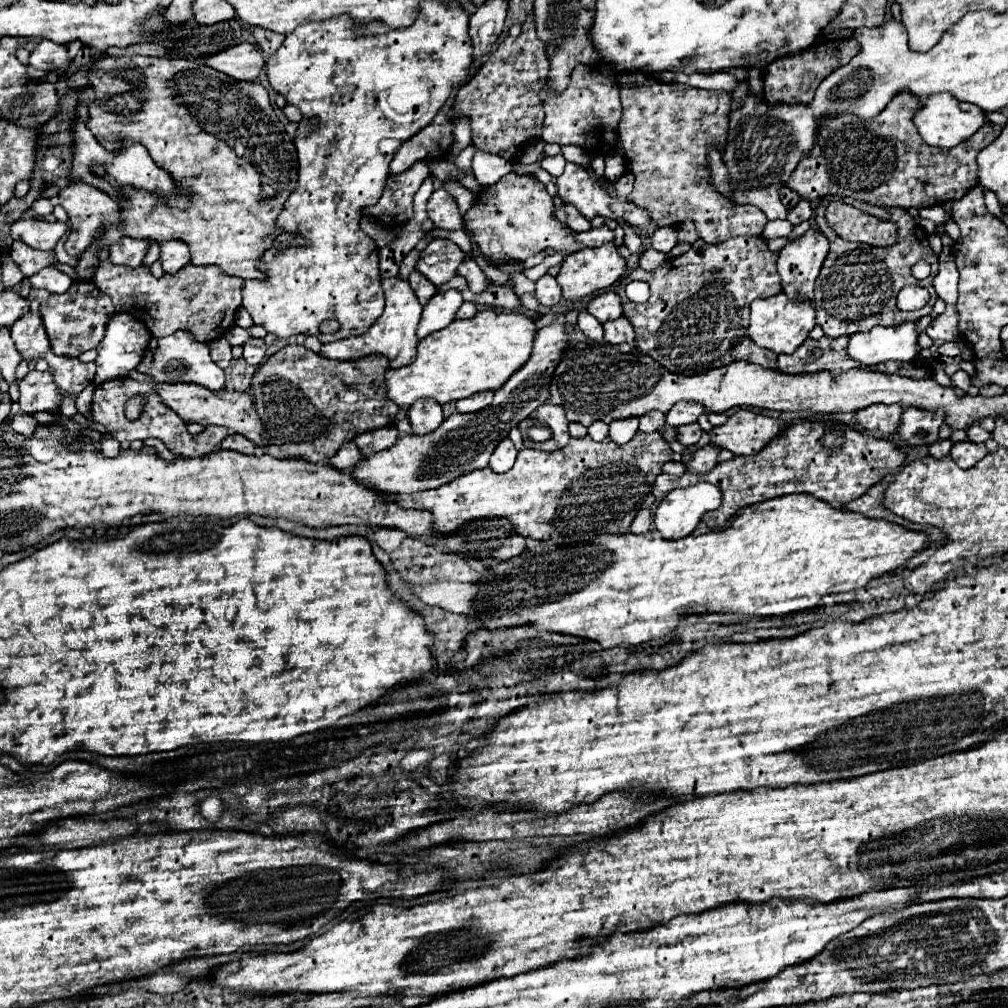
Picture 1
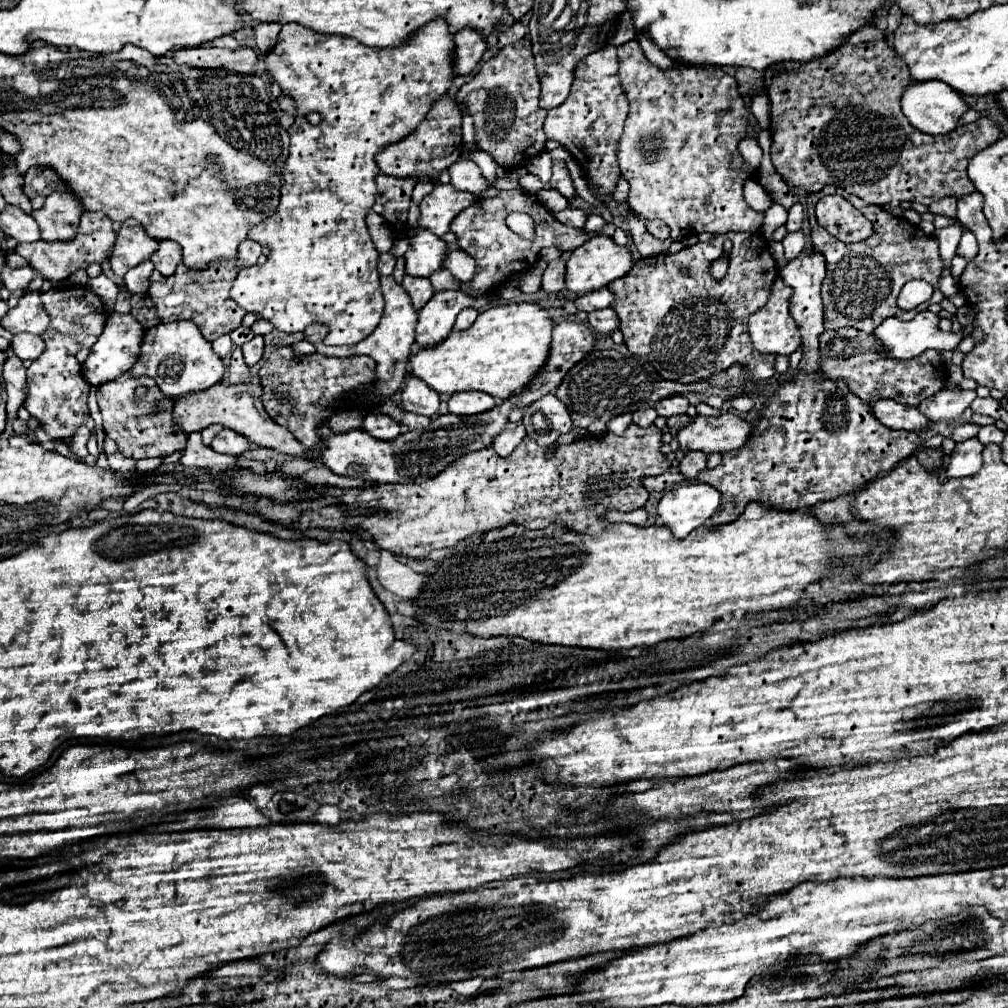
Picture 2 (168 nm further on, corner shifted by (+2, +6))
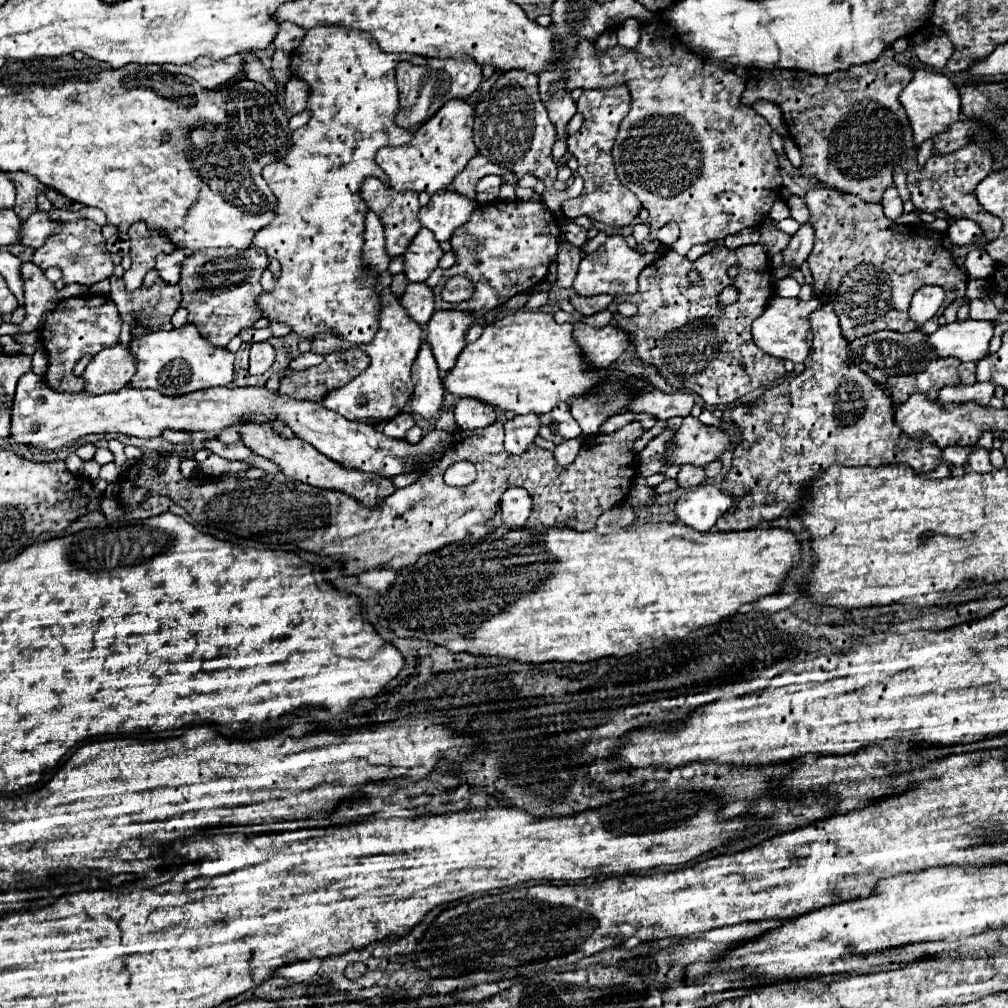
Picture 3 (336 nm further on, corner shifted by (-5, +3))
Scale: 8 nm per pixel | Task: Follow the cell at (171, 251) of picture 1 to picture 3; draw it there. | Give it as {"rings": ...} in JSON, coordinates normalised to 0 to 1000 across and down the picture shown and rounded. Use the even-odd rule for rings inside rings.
{"rings":[[[175,247],[169,253],[157,253],[155,255],[155,269],[159,271],[159,277],[165,279],[167,283],[173,283],[179,279],[179,265],[183,259],[183,249]]]}

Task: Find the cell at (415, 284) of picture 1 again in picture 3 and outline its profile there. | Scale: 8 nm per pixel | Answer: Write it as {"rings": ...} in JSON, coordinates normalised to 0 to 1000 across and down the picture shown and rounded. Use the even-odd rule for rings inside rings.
{"rings":[[[405,281],[397,301],[415,322],[423,322],[431,311],[429,287],[421,281]]]}

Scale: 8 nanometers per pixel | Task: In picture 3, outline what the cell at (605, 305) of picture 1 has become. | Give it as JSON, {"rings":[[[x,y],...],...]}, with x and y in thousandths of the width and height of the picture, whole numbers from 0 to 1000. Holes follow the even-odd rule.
{"rings":[[[567,293],[565,301],[569,303],[569,307],[577,313],[587,313],[593,311],[597,307],[601,307],[605,303],[607,295],[605,293],[589,293],[589,295],[577,295],[577,293]]]}

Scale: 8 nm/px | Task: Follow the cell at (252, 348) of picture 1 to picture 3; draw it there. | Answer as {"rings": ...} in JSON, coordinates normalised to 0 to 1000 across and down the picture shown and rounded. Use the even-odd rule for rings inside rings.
{"rings":[[[262,338],[262,340],[252,340],[248,344],[248,372],[260,372],[266,368],[272,360],[272,344]]]}

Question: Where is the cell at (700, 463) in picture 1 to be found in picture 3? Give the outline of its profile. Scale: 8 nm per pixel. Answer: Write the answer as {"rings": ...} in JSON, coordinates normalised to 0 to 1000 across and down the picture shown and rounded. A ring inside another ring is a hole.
{"rings":[[[677,461],[677,463],[675,463],[675,469],[671,471],[671,479],[673,479],[673,483],[679,483],[679,485],[696,481],[698,477],[700,477],[700,471],[698,471],[698,465],[696,465],[696,463]]]}

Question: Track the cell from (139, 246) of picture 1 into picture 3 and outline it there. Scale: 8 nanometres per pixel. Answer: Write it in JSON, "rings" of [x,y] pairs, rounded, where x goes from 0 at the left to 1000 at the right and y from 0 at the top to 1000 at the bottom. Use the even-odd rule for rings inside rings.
{"rings":[[[135,223],[139,225],[137,231],[129,229],[129,257],[131,257],[131,265],[123,271],[123,281],[125,281],[125,289],[131,291],[133,287],[137,287],[137,283],[141,283],[141,277],[145,273],[145,269],[149,269],[153,265],[153,257],[157,251],[171,251],[175,247],[175,243],[161,231],[149,231],[145,227],[145,223]]]}

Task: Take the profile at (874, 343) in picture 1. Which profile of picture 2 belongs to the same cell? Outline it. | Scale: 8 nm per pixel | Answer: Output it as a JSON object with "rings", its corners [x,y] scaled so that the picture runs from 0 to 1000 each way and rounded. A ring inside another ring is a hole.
{"rings":[[[916,308],[910,310],[910,313],[906,317],[894,317],[894,315],[878,315],[868,327],[866,333],[870,337],[870,347],[872,353],[882,353],[882,355],[890,355],[890,357],[898,357],[898,355],[908,355],[914,349],[926,345],[926,347],[947,347],[949,341],[955,335],[955,329],[934,329],[932,327],[932,313]]]}

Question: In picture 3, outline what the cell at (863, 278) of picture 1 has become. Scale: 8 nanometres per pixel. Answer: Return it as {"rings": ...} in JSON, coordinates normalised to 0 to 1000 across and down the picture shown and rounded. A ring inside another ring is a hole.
{"rings":[[[806,186],[800,195],[798,195],[802,207],[804,207],[804,223],[808,227],[808,247],[802,255],[804,269],[808,273],[808,293],[815,295],[819,293],[819,299],[827,303],[829,313],[833,314],[833,324],[835,332],[841,338],[847,338],[851,334],[883,326],[891,330],[901,330],[901,328],[917,328],[917,330],[927,330],[931,322],[931,313],[927,313],[923,318],[917,322],[911,322],[903,316],[901,305],[905,293],[917,285],[917,283],[933,283],[938,289],[938,297],[935,301],[935,307],[938,307],[948,295],[956,295],[958,281],[960,281],[960,269],[956,265],[958,253],[964,247],[976,247],[980,241],[978,235],[966,243],[956,243],[950,245],[946,243],[938,231],[925,233],[921,227],[913,223],[889,223],[887,219],[879,217],[875,211],[872,201],[859,201],[851,193],[843,191],[833,191],[823,186]]]}

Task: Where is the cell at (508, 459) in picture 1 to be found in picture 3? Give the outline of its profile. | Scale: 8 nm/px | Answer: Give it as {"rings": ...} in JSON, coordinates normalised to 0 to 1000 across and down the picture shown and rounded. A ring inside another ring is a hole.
{"rings":[[[522,410],[522,412],[512,412],[510,416],[502,418],[502,436],[500,436],[500,445],[508,451],[516,451],[522,447],[522,443],[530,438],[534,432],[534,412],[532,410]]]}

